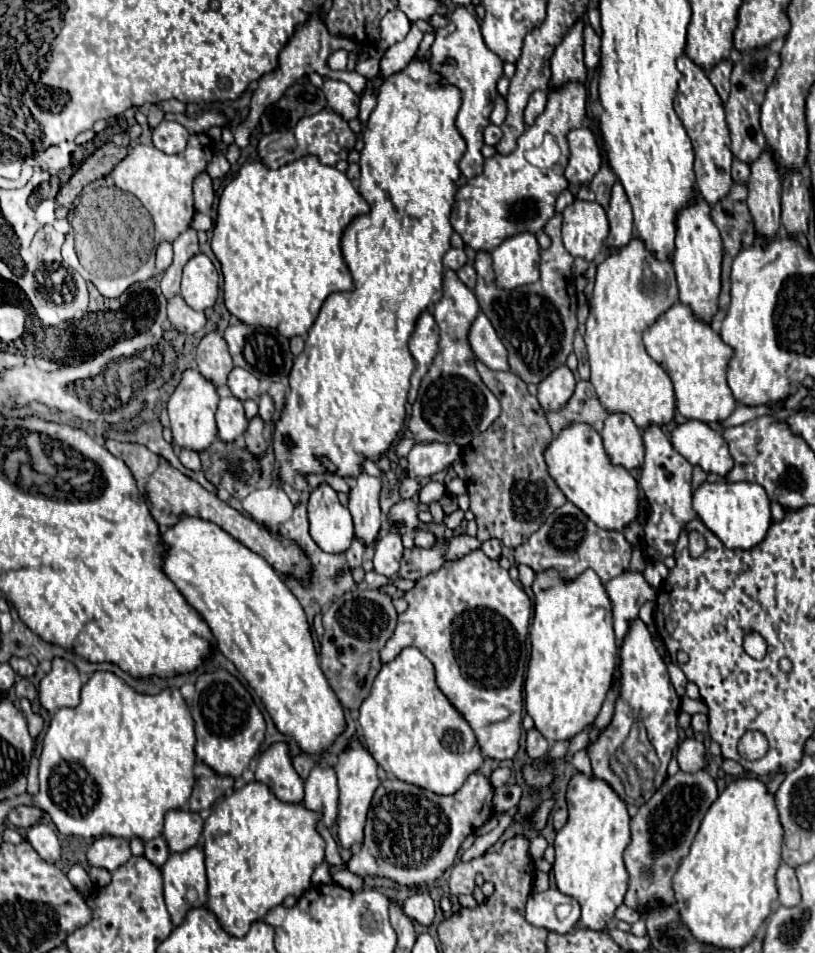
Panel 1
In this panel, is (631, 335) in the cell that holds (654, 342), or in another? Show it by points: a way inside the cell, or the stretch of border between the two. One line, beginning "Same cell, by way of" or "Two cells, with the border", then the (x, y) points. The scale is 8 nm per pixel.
Two cells, with the border (676, 409), (673, 383), (667, 372), (663, 370), (663, 367), (647, 354), (642, 337), (649, 329), (649, 326), (652, 326), (675, 304), (680, 303)

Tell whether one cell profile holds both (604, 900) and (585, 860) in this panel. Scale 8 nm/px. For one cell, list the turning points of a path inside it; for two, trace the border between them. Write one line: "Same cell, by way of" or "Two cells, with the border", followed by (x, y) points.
Same cell, by way of (599, 876)

